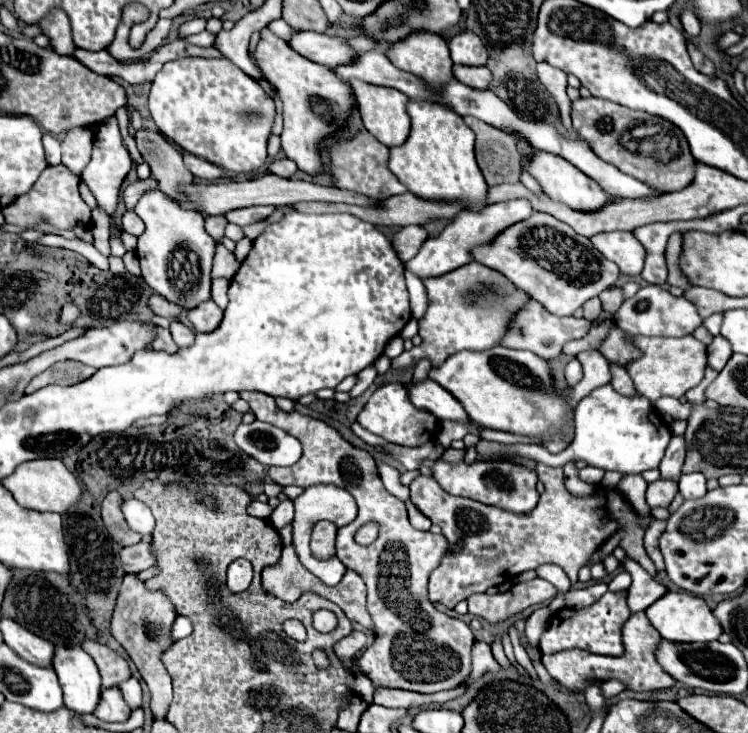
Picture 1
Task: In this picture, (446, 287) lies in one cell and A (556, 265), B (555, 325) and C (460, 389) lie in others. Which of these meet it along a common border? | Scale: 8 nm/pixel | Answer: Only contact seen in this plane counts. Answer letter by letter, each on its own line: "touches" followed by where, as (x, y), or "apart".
A: touches (503, 275)
B: touches (513, 320)
C: touches (468, 350)

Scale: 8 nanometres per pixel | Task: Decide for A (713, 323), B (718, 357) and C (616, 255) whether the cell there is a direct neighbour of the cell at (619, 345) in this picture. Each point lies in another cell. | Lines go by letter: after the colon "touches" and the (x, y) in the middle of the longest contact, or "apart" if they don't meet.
A: apart
B: apart
C: apart

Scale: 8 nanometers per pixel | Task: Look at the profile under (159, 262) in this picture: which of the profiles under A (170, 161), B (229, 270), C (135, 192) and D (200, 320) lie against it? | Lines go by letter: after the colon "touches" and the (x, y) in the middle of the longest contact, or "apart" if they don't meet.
A: touches (168, 194)
B: touches (212, 260)
C: touches (141, 195)
D: touches (197, 304)

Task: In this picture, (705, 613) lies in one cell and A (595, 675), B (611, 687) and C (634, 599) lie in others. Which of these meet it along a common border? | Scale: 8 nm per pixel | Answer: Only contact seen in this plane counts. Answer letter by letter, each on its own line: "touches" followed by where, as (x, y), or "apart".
A: touches (651, 624)
B: apart
C: touches (655, 600)

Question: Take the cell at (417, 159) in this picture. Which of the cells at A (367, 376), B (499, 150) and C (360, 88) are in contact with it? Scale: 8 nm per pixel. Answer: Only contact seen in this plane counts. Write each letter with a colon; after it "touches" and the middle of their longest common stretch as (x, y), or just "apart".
A: apart
B: touches (474, 151)
C: touches (410, 127)

